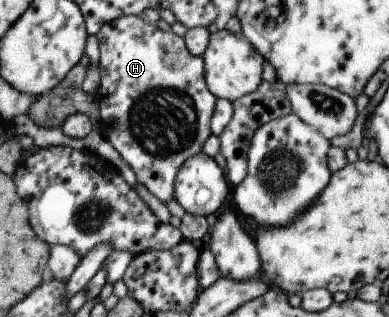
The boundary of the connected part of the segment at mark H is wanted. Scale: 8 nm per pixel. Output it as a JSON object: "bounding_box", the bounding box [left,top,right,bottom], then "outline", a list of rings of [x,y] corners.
{"bounding_box":[94,16,216,204],"outline":[[[121,16],[101,25],[101,29],[94,35],[98,41],[99,50],[99,75],[100,84],[95,93],[96,102],[99,111],[99,131],[100,134],[112,145],[112,148],[127,162],[127,165],[133,171],[137,182],[147,188],[147,191],[158,199],[161,203],[166,204],[174,199],[174,179],[181,164],[191,156],[201,152],[201,146],[209,135],[211,135],[210,121],[216,97],[209,93],[204,78],[204,63],[199,56],[194,56],[187,51],[184,39],[173,32],[162,31],[155,24],[150,24],[142,20],[139,16]]]}

